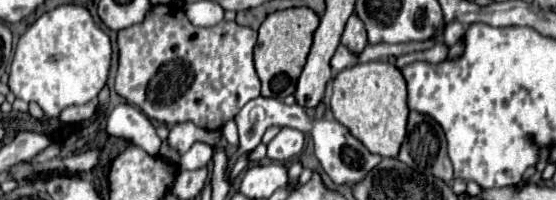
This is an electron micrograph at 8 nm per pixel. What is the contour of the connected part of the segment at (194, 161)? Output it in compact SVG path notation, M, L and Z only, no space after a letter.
M194 143L194 145L182 155L180 167L182 167L182 169L190 169L190 171L192 171L192 169L200 169L200 167L208 165L210 157L212 157L212 149L210 149L208 143Z

